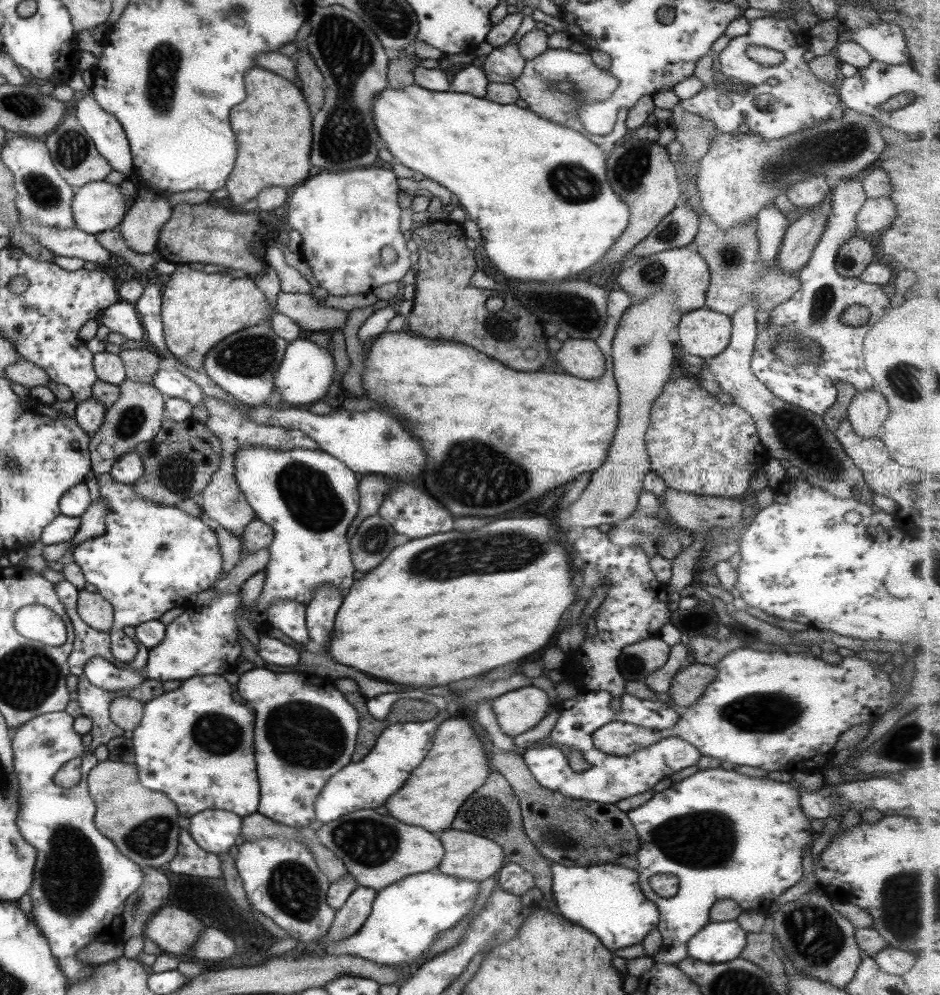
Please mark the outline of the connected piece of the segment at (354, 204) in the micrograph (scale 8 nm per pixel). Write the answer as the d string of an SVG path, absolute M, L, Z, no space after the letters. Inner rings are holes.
M389 166L385 168L357 168L351 172L323 172L301 186L297 186L287 202L287 224L297 230L301 242L297 246L298 253L308 264L313 278L319 287L331 296L346 294L365 294L378 286L400 281L409 270L409 251L405 247L405 238L399 231L401 207L397 205L397 179ZM383 246L391 246L396 252L393 263L381 264L379 250Z

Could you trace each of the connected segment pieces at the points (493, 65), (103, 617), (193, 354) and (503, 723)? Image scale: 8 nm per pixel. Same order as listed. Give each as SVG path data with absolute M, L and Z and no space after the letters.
M507 42L487 54L482 70L489 83L511 84L521 74L524 62L517 52L517 44Z
M88 587L78 590L75 600L78 618L97 632L109 632L113 609L109 602Z
M177 264L172 274L169 275L169 280L166 282L163 292L161 292L160 317L164 346L168 354L174 356L182 366L195 371L202 368L205 354L218 341L223 340L223 337L255 326L265 317L271 320L274 312L275 306L267 304L263 293L247 276L234 279L226 274L226 271L207 274L203 271L191 269L188 265Z
M533 685L513 689L491 701L491 710L503 734L517 736L549 715L547 693Z

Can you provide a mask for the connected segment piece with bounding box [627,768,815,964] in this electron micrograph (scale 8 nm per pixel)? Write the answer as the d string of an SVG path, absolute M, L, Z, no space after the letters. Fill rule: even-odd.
M713 768L713 770L699 770L686 778L683 778L677 784L673 784L671 788L663 790L663 792L655 792L651 800L647 800L645 804L641 804L639 808L635 810L629 810L627 816L637 832L640 841L640 851L637 853L637 872L638 872L638 886L641 892L645 894L647 900L651 900L659 912L659 922L657 923L657 930L661 934L661 946L651 955L649 958L657 964L676 964L680 960L687 957L686 944L687 941L708 923L708 912L710 906L713 906L713 902L717 900L729 899L737 903L737 906L741 907L741 910L759 910L765 911L769 906L773 904L774 899L780 896L787 889L798 883L802 878L801 860L802 852L805 852L806 847L812 845L811 835L813 832L810 826L807 826L799 806L797 806L797 787L792 785L787 778L747 778L747 776L741 776L737 772L731 772L731 770L721 770L721 768ZM673 875L677 878L678 892L674 893L672 897L659 896L656 894L653 888L653 880L656 876L669 876Z

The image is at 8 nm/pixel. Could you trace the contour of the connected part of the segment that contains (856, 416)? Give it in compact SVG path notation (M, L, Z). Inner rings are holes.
M875 388L858 392L847 408L847 420L863 438L879 436L890 412L886 399Z

